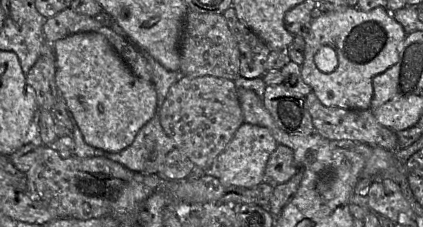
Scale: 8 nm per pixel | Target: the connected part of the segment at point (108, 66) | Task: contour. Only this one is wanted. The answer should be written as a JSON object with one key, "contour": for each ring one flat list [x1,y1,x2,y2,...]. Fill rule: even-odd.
{"contour":[[96,32,77,33,55,42,55,80,84,141,108,152,130,146,136,135,155,115,157,93,152,82,136,77,107,38]]}

